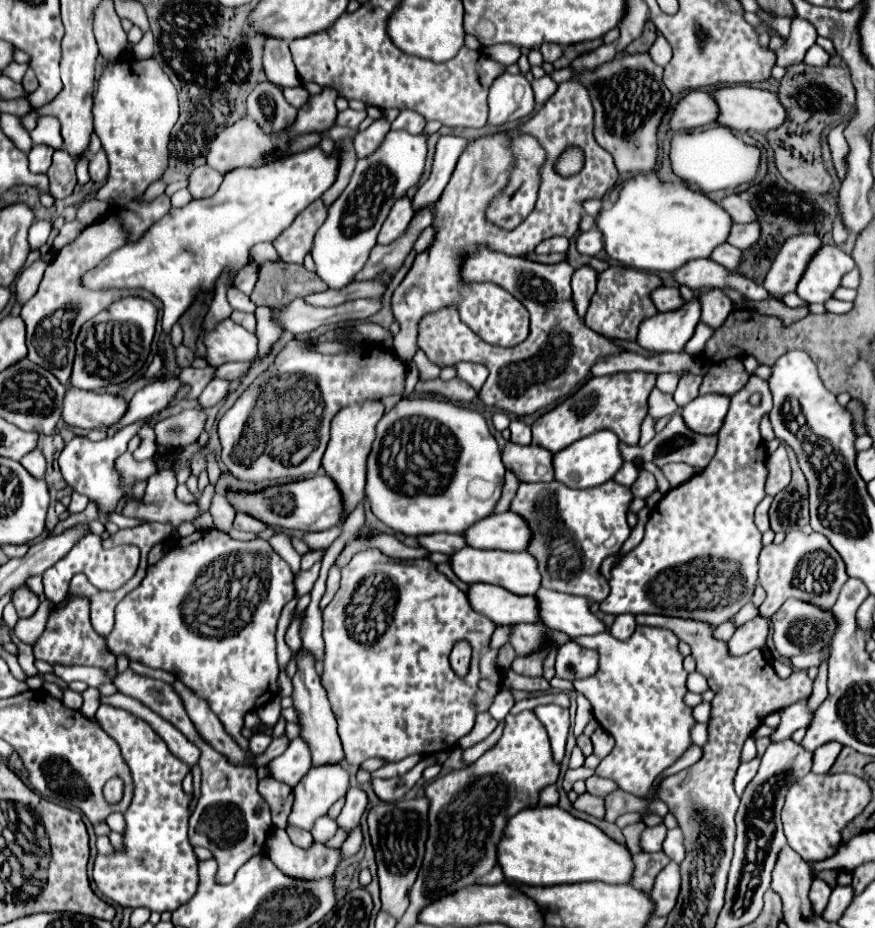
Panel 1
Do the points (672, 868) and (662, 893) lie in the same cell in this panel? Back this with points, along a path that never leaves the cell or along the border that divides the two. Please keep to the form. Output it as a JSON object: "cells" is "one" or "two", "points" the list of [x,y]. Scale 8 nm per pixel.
{"cells":"one","points":[[668,882]]}

